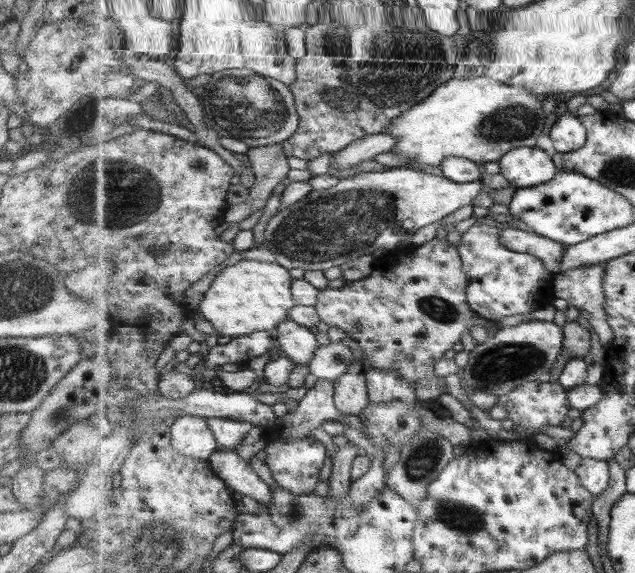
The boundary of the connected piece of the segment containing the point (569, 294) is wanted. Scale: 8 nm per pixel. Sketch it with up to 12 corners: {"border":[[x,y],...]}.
{"border":[[605,264],[555,277],[555,295],[575,306],[608,348]]}

